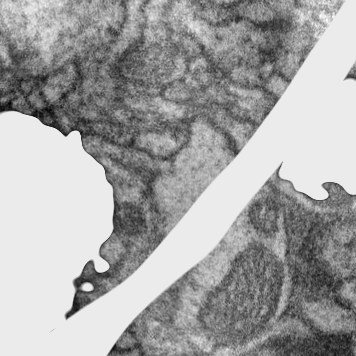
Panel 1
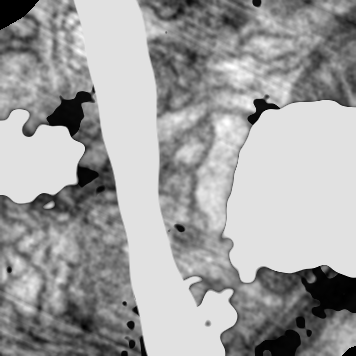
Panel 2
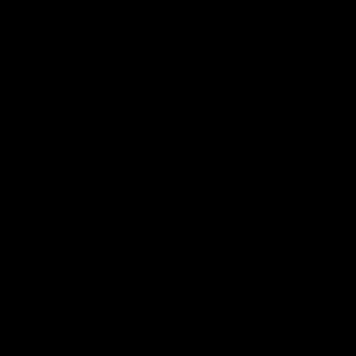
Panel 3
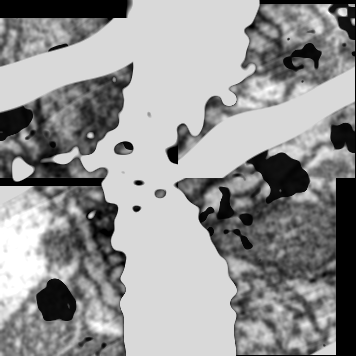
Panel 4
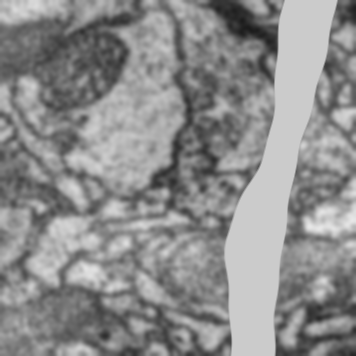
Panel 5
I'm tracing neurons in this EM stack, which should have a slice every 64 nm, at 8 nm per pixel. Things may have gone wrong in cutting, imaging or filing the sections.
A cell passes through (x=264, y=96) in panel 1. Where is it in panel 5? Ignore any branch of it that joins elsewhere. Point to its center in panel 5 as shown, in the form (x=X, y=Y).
(x=151, y=291)

